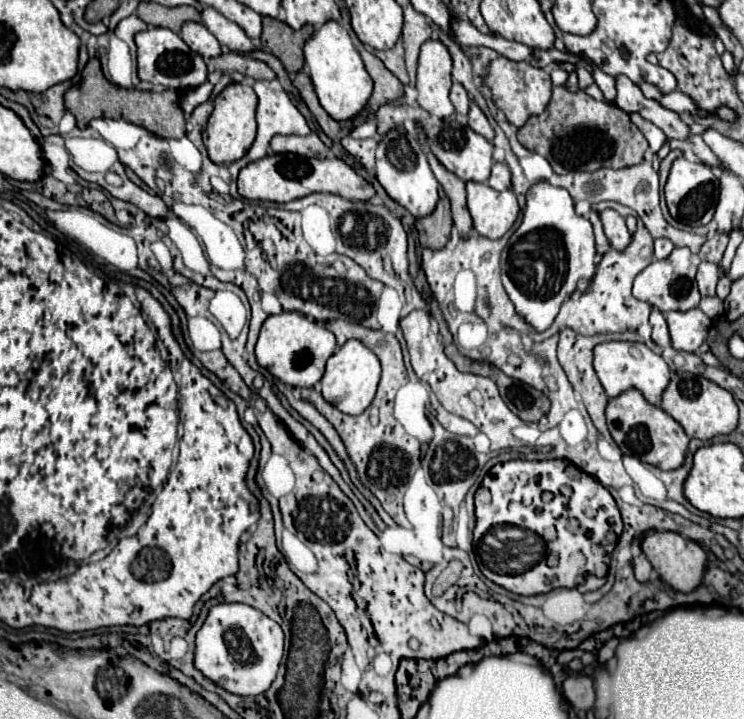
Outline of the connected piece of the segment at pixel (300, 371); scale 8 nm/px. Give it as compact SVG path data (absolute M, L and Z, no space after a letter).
M296 311L270 315L264 321L256 343L256 359L260 367L268 369L276 379L292 387L316 385L322 379L326 361L334 351L336 351L334 333L330 333L326 327L318 327L314 321L308 321L302 313Z

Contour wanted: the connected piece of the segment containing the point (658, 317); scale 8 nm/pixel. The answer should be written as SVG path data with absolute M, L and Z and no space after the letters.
M652 309L650 313L650 325L652 325L652 341L660 347L670 347L670 333L668 333L668 323L664 313L660 313L658 309Z

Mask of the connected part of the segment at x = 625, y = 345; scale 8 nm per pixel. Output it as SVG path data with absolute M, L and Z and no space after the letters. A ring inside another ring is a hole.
M608 341L594 347L594 371L608 397L616 397L622 391L634 387L652 405L658 405L660 395L670 381L670 369L666 361L654 351L650 351L644 343L630 343L630 341Z

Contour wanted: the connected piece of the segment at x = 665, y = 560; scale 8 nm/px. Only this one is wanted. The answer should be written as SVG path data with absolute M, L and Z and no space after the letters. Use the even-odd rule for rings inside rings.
M648 531L646 537L642 537L640 547L646 553L648 561L652 563L658 577L664 583L672 585L676 591L688 593L702 583L702 575L704 575L704 569L706 569L706 553L694 541L684 539L682 535L678 535L674 531Z

